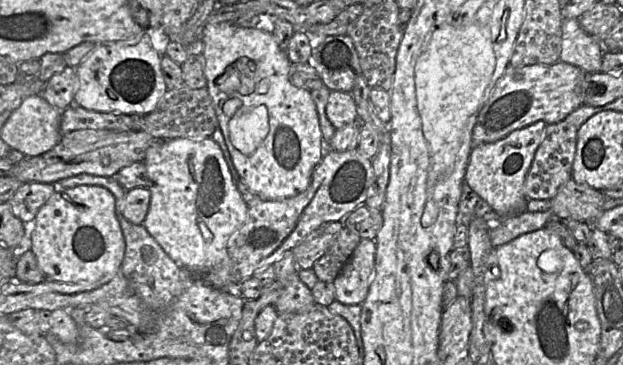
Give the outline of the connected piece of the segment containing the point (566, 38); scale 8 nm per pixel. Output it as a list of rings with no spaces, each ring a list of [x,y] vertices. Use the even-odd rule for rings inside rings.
[[[575,18],[563,19],[560,60],[579,67],[583,72],[600,72],[603,45],[587,34]]]

